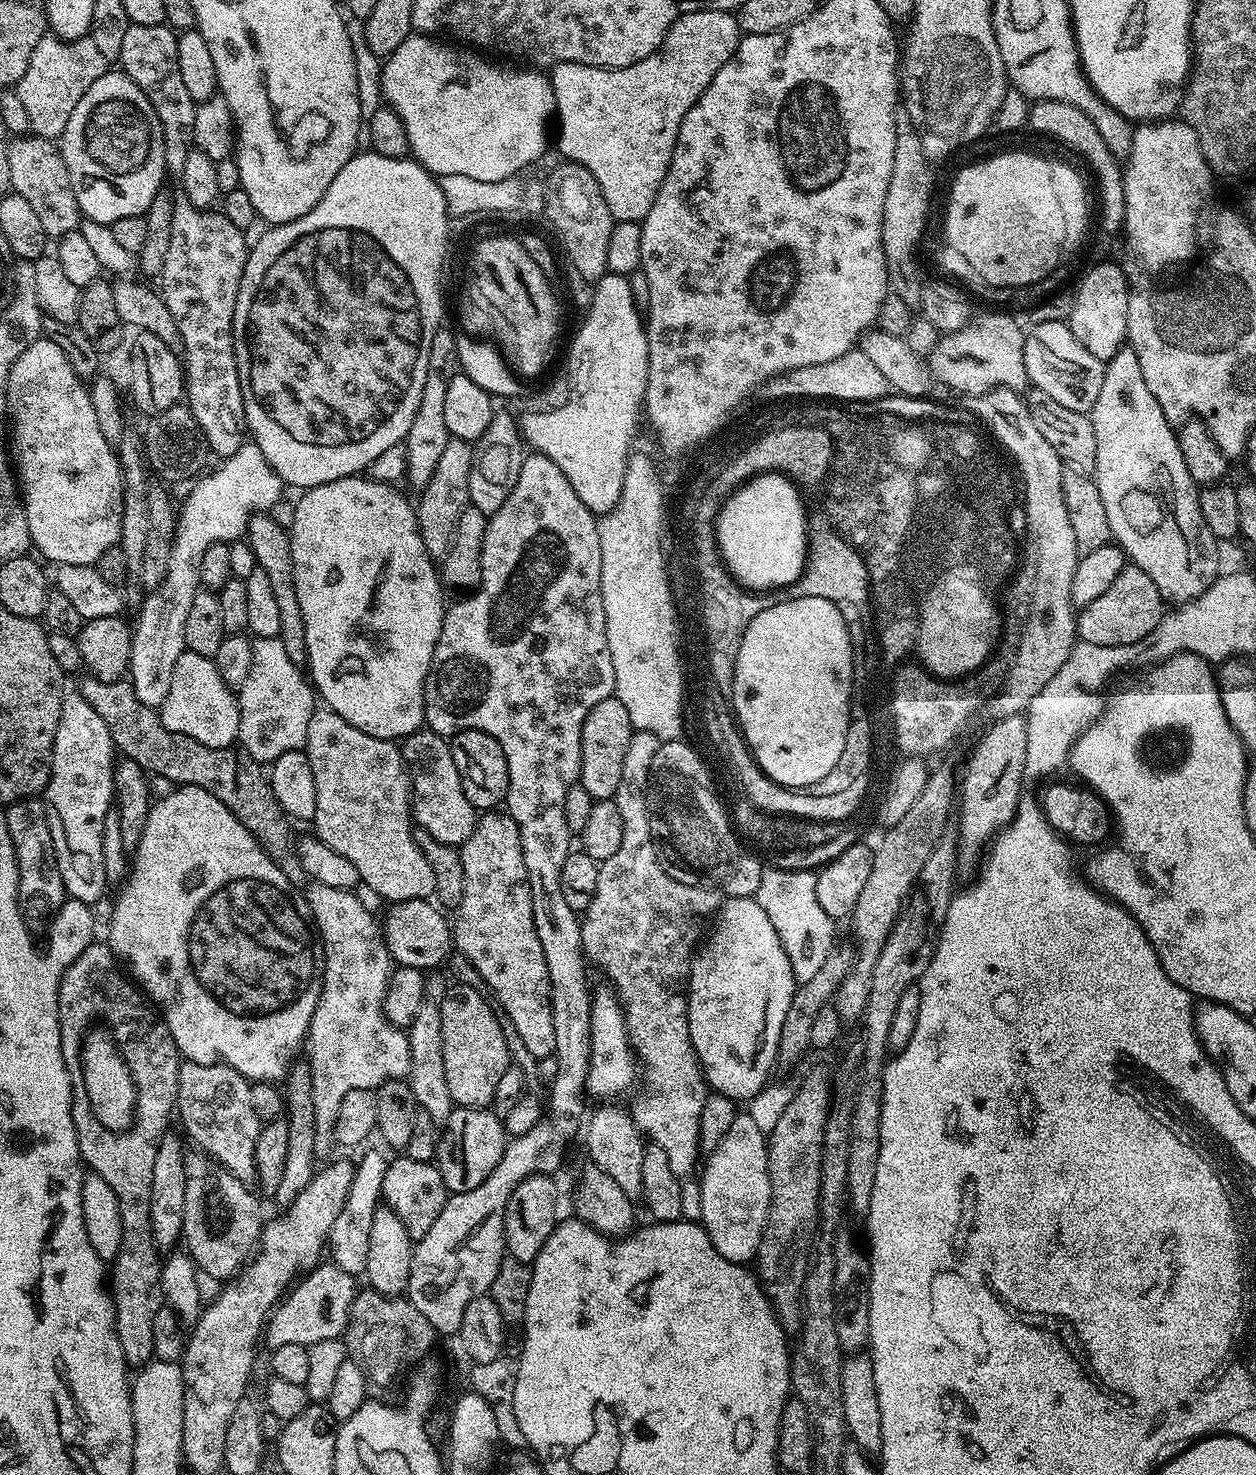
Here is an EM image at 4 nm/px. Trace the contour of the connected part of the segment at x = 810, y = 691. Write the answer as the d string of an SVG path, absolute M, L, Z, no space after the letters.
M781 599L762 609L742 634L738 646L742 674L736 675L736 708L742 708L740 720L748 728L748 740L752 740L756 756L760 756L760 764L778 782L804 784L804 780L816 780L840 756L840 744L844 744L844 707L852 703L852 646L848 627L837 601Z

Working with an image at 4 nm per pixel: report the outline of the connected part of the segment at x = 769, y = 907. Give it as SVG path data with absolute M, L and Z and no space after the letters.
M765 867L762 874L762 882L758 886L754 898L760 903L762 910L766 910L774 930L778 930L778 938L786 950L786 958L790 958L790 966L792 967L794 978L797 982L800 982L812 976L814 970L818 970L818 966L822 966L829 948L833 947L835 940L832 939L835 938L836 928L838 928L837 921L833 920L830 914L826 914L826 910L822 910L822 906L818 906L816 872L812 870L791 872L785 868Z

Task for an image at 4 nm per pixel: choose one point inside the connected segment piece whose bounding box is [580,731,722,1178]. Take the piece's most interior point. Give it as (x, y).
(641, 928)

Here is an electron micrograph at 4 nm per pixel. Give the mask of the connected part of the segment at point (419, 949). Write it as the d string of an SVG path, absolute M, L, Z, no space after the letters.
M431 899L398 900L387 905L388 913L382 916L382 935L384 945L392 955L393 961L402 968L419 968L421 970L436 970L452 956L454 952L454 928L439 912Z

